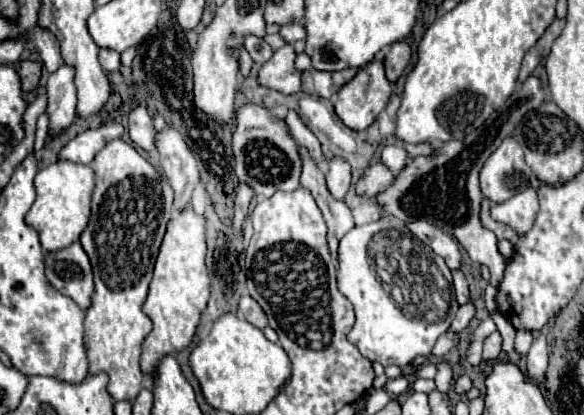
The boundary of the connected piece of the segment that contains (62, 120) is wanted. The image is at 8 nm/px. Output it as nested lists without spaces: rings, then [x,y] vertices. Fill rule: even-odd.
[[[62,64],[56,72],[48,76],[46,84],[48,94],[48,116],[50,116],[50,132],[64,132],[74,116],[76,116],[76,86],[74,86],[74,68]]]

